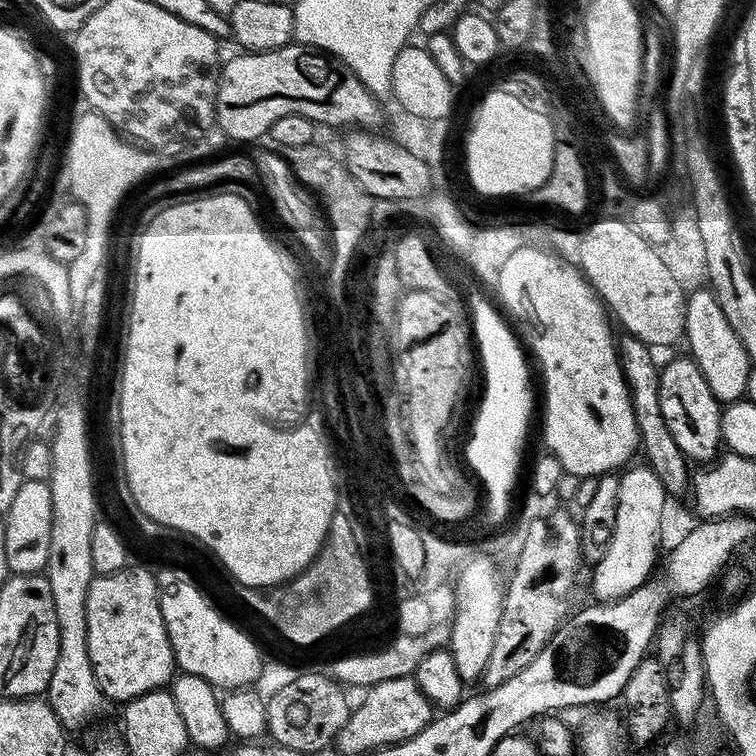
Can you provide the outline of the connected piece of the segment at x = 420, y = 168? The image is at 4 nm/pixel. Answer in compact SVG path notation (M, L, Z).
M352 130L344 140L343 163L348 166L348 173L355 179L360 188L373 201L392 199L397 202L412 200L415 196L427 197L431 190L433 169L421 159L414 158L409 150L403 148L396 140L387 138L379 140L376 134L368 130Z

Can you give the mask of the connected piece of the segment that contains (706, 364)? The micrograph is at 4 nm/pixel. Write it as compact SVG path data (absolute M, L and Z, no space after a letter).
M711 290L696 291L687 297L687 302L684 323L689 348L687 351L695 360L698 370L702 370L702 378L706 378L710 390L714 390L714 398L721 402L745 399L746 382L748 375L754 370L754 365L748 359L747 351L743 348L738 334L727 322L715 294Z

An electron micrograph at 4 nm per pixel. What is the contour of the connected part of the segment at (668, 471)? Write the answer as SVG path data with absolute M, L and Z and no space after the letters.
M623 335L618 342L620 353L620 368L623 370L624 380L628 384L631 394L632 409L634 410L636 425L640 432L643 452L646 452L647 465L656 473L663 484L667 495L685 499L691 493L692 470L690 462L678 449L673 435L666 427L658 401L658 382L660 381L659 365L655 364L653 351L636 336Z

